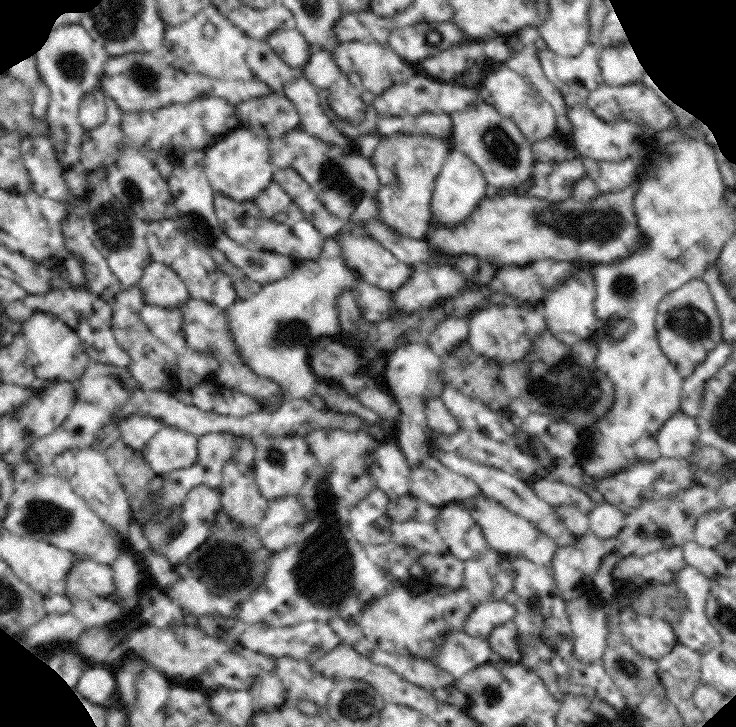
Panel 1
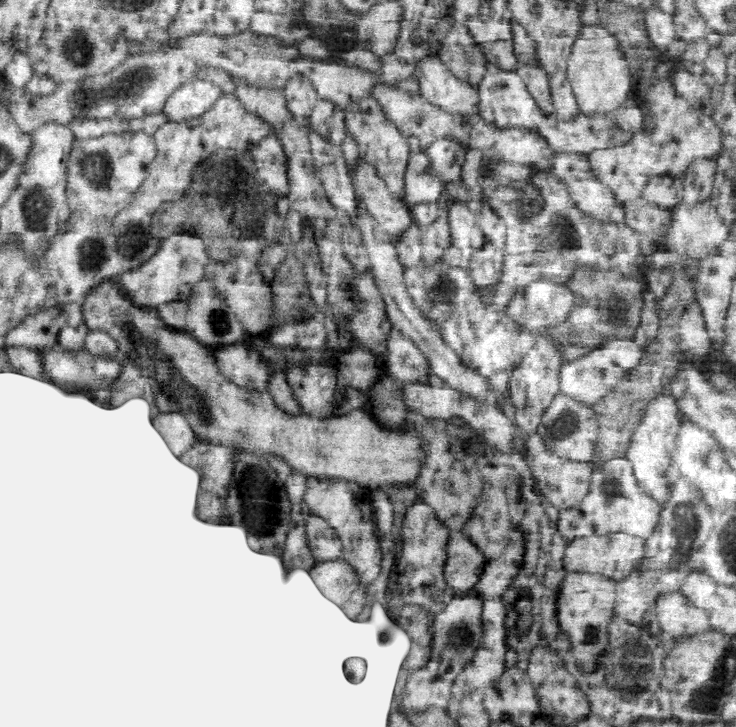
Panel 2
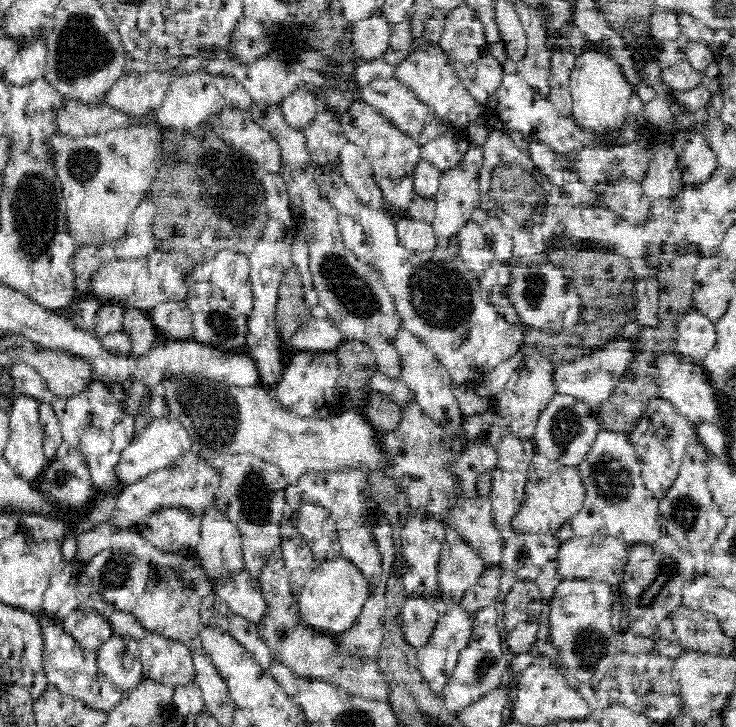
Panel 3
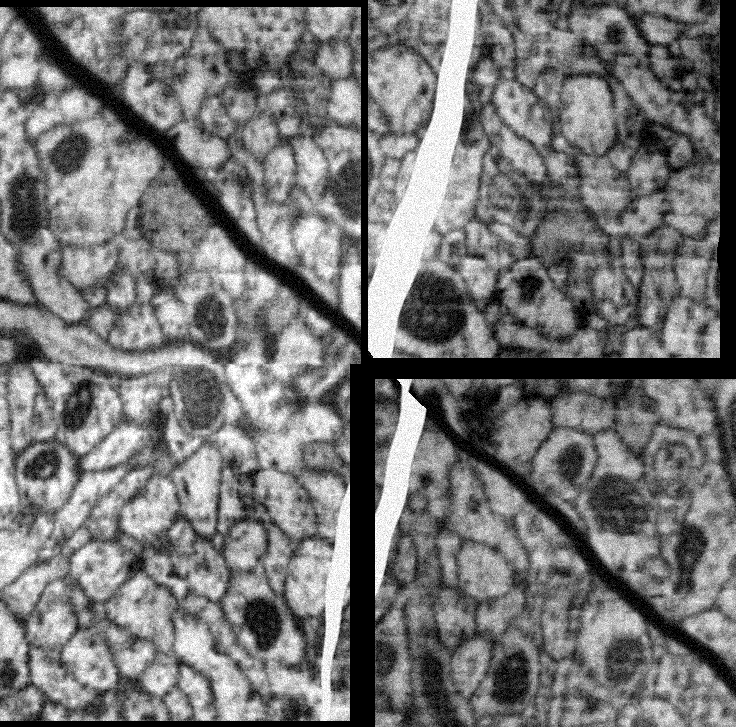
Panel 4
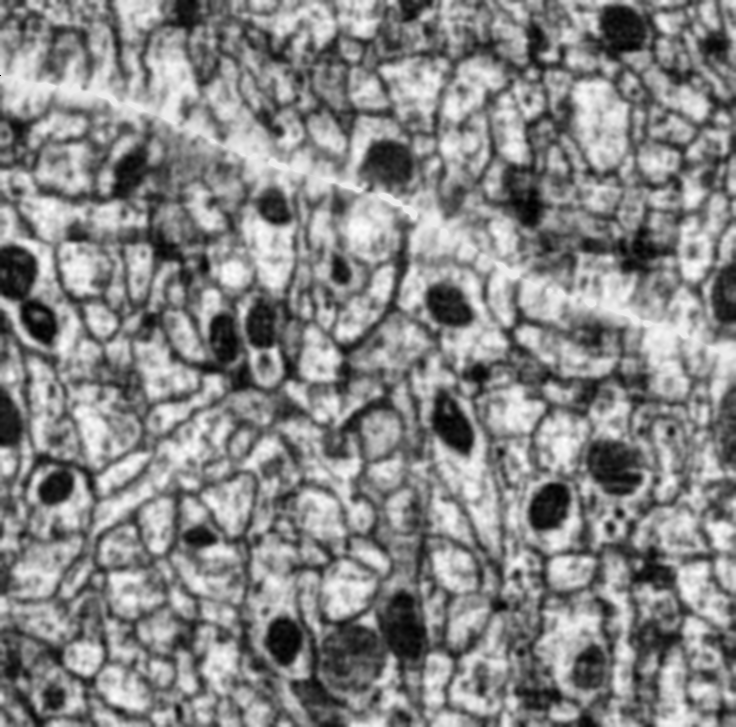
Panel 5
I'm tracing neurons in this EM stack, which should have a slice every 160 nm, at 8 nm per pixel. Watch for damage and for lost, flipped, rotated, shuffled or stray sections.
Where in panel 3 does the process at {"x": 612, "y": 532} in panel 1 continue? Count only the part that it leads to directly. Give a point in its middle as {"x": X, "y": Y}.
{"x": 300, "y": 108}

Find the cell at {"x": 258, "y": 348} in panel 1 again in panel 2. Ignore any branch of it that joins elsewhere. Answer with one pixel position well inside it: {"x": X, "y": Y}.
{"x": 184, "y": 381}

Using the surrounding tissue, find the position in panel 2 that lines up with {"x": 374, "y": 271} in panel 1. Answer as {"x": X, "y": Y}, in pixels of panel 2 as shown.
{"x": 301, "y": 427}

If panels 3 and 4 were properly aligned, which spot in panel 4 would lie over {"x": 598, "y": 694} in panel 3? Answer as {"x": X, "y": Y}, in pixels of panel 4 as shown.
{"x": 634, "y": 699}

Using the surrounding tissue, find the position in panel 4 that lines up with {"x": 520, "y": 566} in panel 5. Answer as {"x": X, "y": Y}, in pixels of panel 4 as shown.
{"x": 547, "y": 566}

